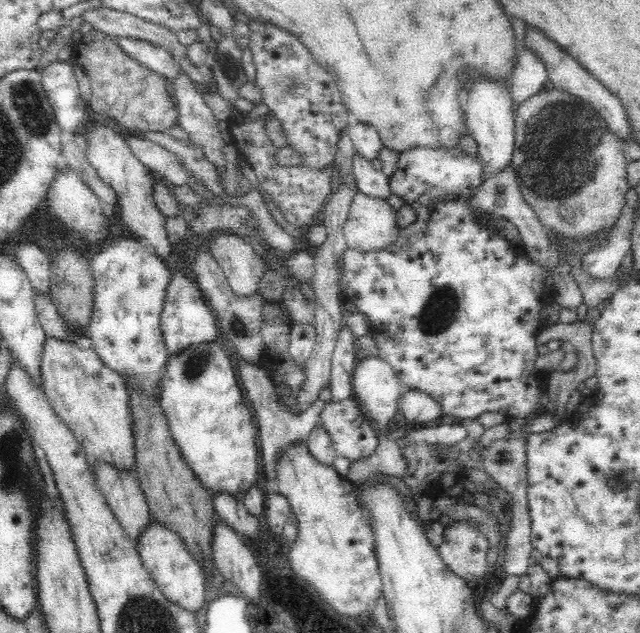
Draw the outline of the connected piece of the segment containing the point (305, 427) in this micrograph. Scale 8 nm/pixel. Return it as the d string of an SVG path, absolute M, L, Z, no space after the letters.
M238 359L237 374L239 374L241 386L247 390L247 399L251 409L254 411L254 418L259 422L257 433L258 438L261 439L261 448L263 449L263 458L261 460L263 460L265 465L265 473L267 473L268 483L270 484L269 490L273 490L276 489L275 482L277 480L275 460L279 458L279 454L285 448L291 446L291 443L303 442L309 437L310 432L318 425L319 414L323 412L327 402L318 398L303 412L291 412L286 406L277 401L276 389L270 380L269 373L264 368L261 368L260 365L255 365L255 363L245 361L245 359Z

